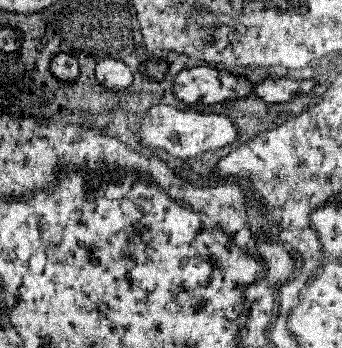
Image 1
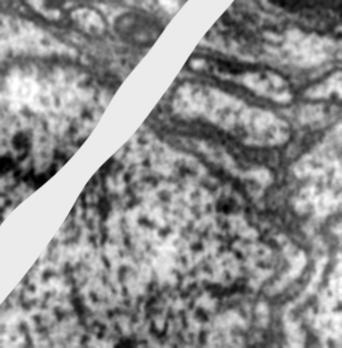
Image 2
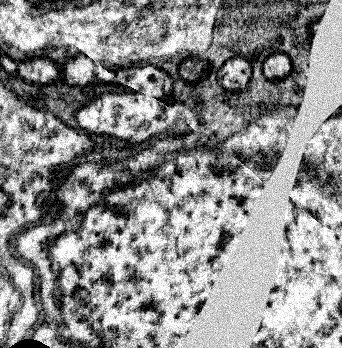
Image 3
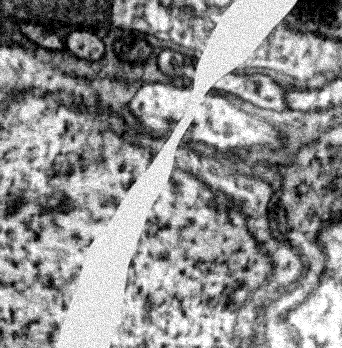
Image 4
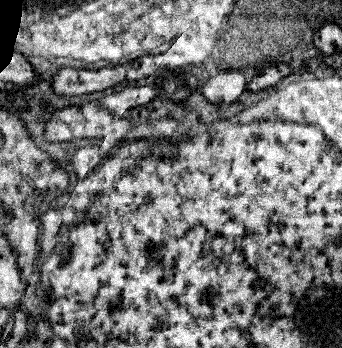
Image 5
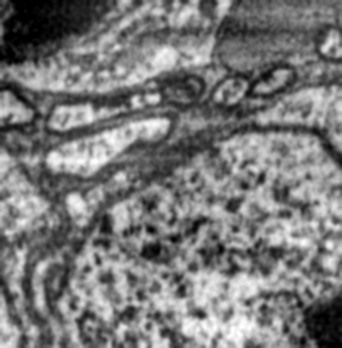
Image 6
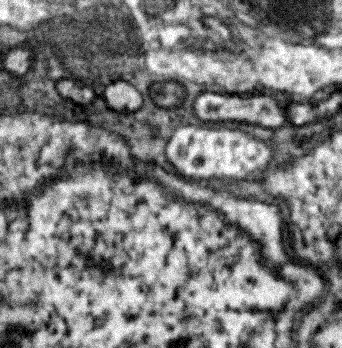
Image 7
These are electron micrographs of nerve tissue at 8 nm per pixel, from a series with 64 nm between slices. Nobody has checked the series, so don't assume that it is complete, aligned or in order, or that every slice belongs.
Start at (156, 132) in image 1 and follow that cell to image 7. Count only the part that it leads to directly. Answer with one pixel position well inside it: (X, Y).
(201, 153)

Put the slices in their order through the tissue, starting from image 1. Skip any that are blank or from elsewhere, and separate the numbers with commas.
1, 3, 7, 4, 2, 6, 5

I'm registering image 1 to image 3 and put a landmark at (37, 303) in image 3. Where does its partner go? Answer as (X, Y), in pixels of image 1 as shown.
(278, 323)

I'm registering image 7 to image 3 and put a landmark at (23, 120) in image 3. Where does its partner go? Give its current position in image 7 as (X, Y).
(312, 161)

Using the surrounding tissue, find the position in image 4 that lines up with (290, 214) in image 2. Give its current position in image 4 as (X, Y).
(294, 223)

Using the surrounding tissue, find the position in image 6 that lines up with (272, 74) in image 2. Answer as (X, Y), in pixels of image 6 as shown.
(79, 103)

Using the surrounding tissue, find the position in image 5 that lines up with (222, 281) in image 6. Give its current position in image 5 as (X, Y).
(216, 278)

